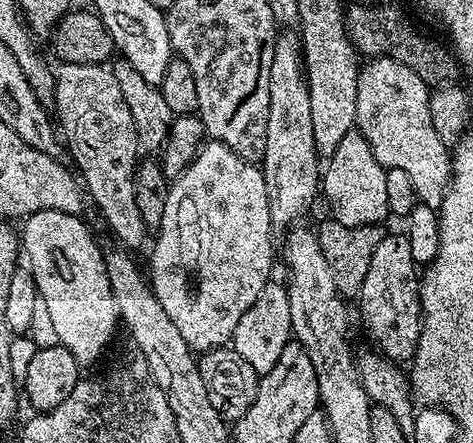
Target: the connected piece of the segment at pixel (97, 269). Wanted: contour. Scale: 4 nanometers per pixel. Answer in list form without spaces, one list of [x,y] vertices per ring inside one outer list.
[[[37,210],[36,213],[30,214],[24,218],[24,221],[20,226],[20,250],[24,255],[25,265],[28,267],[30,275],[34,277],[34,283],[38,289],[38,297],[44,300],[44,305],[48,307],[48,313],[52,319],[52,324],[56,327],[56,336],[58,337],[58,345],[68,348],[68,352],[72,352],[72,356],[76,356],[76,360],[80,364],[86,364],[86,362],[94,362],[98,357],[103,357],[102,349],[110,340],[110,336],[114,332],[114,324],[117,325],[119,315],[117,302],[113,296],[113,288],[108,280],[108,268],[104,264],[104,256],[102,255],[103,247],[98,246],[96,239],[90,235],[88,227],[82,223],[83,219],[76,214],[65,214],[59,210]]]

